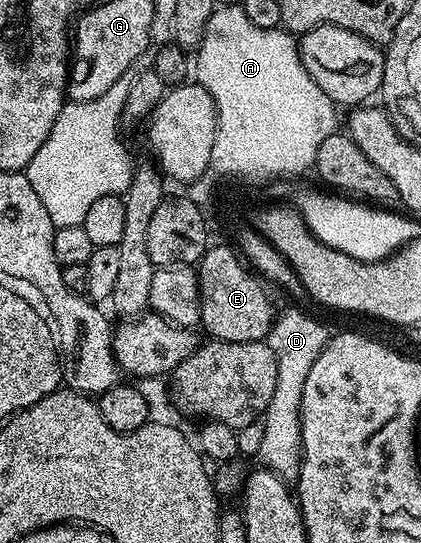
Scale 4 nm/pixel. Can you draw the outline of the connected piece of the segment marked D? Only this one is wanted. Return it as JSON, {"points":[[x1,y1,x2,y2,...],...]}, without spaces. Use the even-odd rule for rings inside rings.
{"points":[[287,310,271,323,265,341,273,348,273,356,277,356,277,388,273,388,273,400,269,400,269,408,261,419,264,430,259,454,266,469,284,479,295,480,301,461,301,392,305,392,305,376,309,376,309,368,313,368,313,360,317,360,327,346,329,333,317,319,299,310]]}

